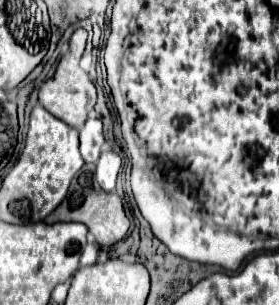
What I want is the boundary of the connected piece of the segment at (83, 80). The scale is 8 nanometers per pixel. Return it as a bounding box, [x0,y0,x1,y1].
[39,28,97,130]

